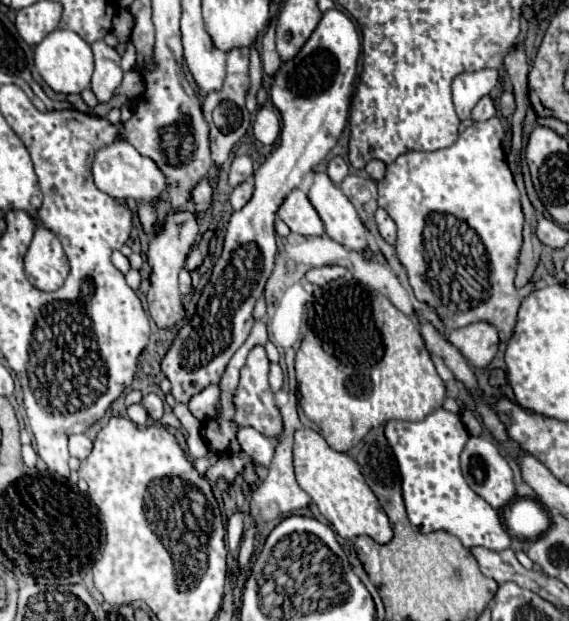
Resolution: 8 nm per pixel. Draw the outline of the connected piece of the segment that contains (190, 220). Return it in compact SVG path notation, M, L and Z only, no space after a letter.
M176 211L168 217L164 229L150 241L148 263L152 267L152 273L150 273L152 289L148 289L148 293L146 293L146 301L148 301L150 317L154 319L158 329L170 329L176 323L180 323L186 315L184 307L182 307L182 295L178 291L178 273L184 267L186 255L196 239L196 235L198 235L196 215L190 211Z

